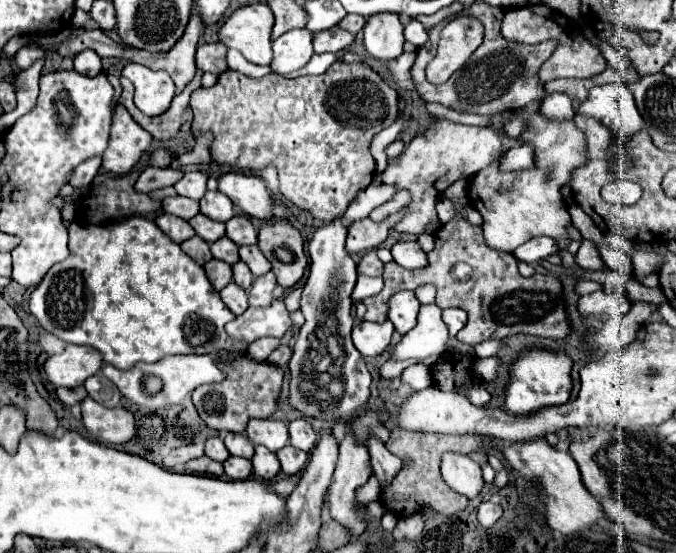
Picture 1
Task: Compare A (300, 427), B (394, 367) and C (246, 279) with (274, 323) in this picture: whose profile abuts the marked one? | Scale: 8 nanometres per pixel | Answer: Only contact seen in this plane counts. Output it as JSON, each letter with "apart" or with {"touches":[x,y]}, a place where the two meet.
{"A":"apart","B":"apart","C":"apart"}

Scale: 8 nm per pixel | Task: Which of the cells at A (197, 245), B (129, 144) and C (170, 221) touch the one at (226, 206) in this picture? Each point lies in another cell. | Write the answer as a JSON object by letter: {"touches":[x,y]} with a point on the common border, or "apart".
{"A":"apart","B":"apart","C":"apart"}

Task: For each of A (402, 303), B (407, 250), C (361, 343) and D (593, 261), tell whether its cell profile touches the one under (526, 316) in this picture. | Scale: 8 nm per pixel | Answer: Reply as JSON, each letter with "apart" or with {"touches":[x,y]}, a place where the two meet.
{"A":{"touches":[391,296]},"B":{"touches":[411,269]},"C":{"touches":[375,321]},"D":"apart"}

